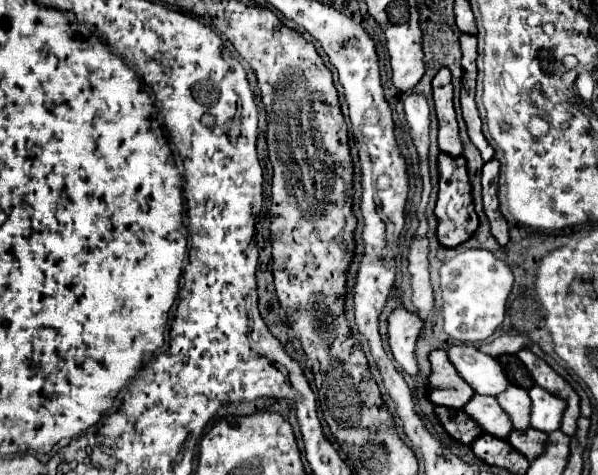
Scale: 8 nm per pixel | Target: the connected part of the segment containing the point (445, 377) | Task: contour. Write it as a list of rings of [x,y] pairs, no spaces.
[[[431,351],[429,363],[429,403],[461,409],[473,397],[473,389],[459,377],[445,351]]]

